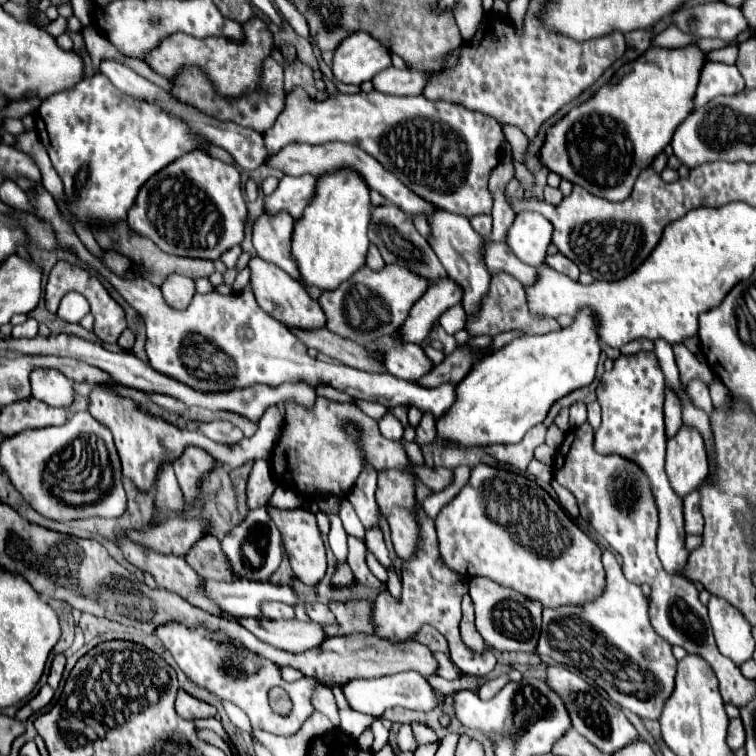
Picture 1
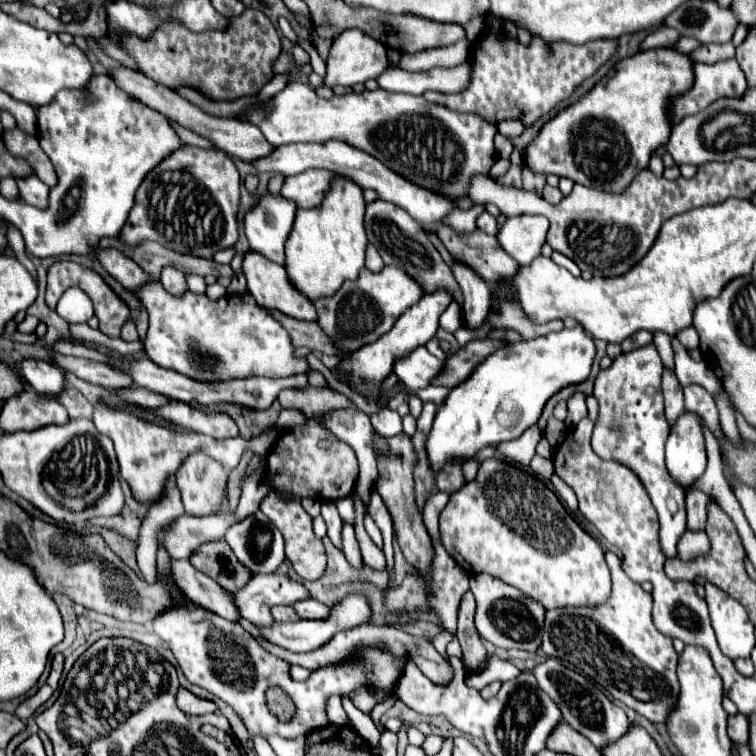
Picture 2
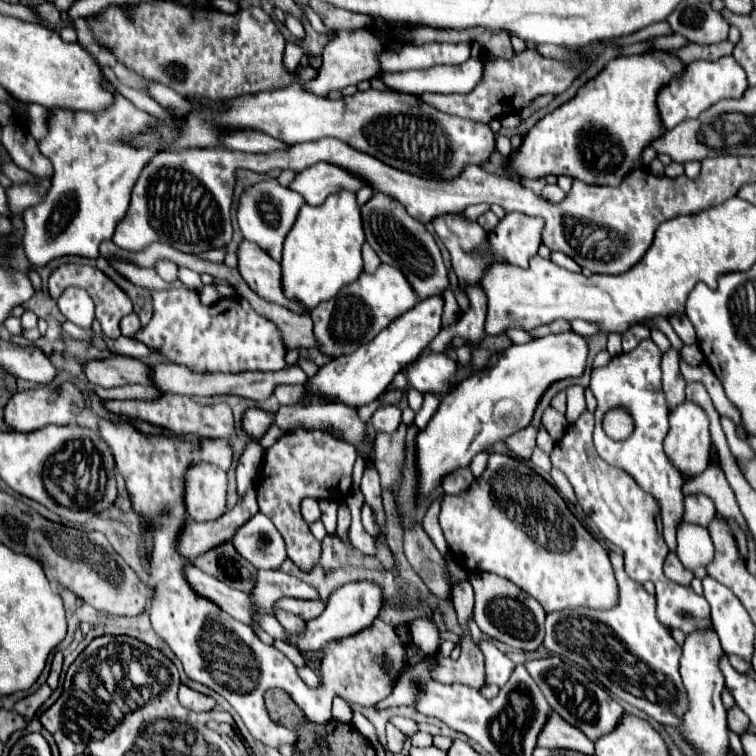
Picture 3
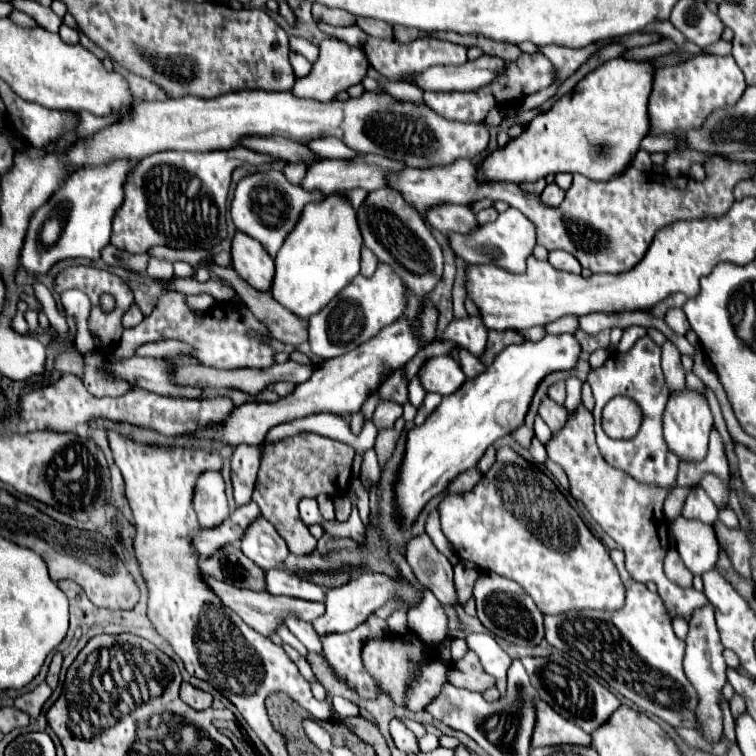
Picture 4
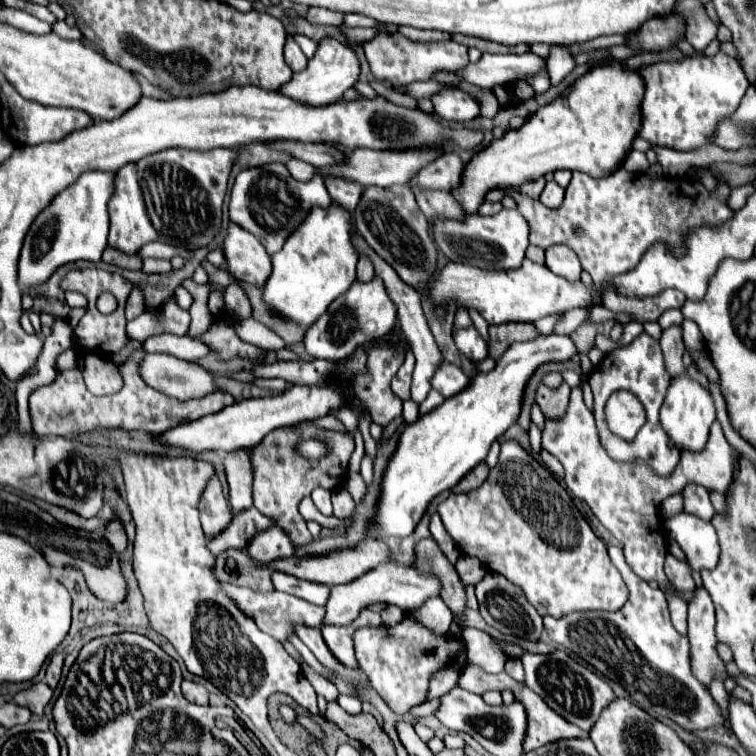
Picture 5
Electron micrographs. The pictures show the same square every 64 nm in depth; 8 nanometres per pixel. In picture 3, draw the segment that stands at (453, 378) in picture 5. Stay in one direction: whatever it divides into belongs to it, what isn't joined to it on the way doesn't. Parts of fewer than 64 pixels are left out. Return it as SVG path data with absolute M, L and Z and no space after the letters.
M424 350L422 358L408 364L404 370L408 372L410 386L418 388L424 394L448 394L456 386L458 364L446 354L430 354Z

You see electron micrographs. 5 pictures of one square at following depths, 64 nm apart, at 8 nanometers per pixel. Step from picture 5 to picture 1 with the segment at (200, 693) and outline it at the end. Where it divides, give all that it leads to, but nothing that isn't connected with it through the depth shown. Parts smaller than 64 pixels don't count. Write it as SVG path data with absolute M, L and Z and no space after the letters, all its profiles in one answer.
M178 690L178 698L176 698L176 712L186 718L186 720L196 720L196 718L210 718L216 716L216 708L190 696L184 690Z

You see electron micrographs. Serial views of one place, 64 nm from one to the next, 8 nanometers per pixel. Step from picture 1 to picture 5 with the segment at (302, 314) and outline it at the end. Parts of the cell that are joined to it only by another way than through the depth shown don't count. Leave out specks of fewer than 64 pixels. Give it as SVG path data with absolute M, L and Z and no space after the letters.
M236 222L228 224L228 234L224 238L224 258L230 276L258 288L264 286L268 272L272 272L270 256L266 254L260 240L248 230L240 228Z

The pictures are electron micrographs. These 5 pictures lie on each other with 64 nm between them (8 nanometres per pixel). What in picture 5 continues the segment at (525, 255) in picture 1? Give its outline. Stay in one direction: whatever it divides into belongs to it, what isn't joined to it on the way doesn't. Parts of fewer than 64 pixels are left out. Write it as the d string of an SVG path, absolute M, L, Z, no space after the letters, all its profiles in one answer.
M504 208L494 216L466 214L464 220L434 218L430 222L430 230L438 250L442 250L446 258L450 258L452 262L464 262L478 268L518 268L528 248L528 222L522 218L518 210Z

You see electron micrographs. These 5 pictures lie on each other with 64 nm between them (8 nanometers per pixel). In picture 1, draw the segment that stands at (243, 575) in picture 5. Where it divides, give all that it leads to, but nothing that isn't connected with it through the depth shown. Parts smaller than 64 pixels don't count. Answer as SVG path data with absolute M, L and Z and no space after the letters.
M204 536L196 542L186 556L186 562L202 576L220 582L236 582L238 574L234 572L230 560L224 556L220 540L214 536Z

